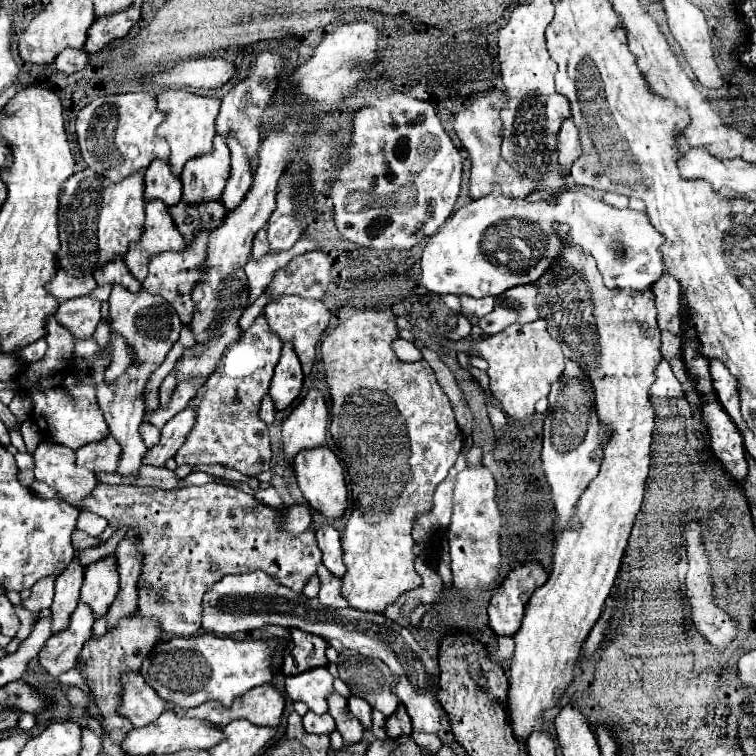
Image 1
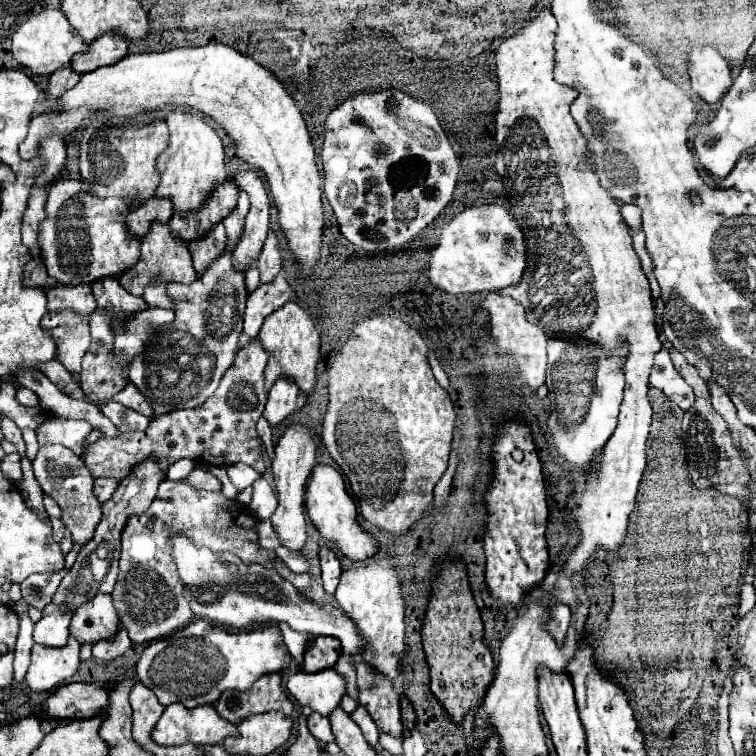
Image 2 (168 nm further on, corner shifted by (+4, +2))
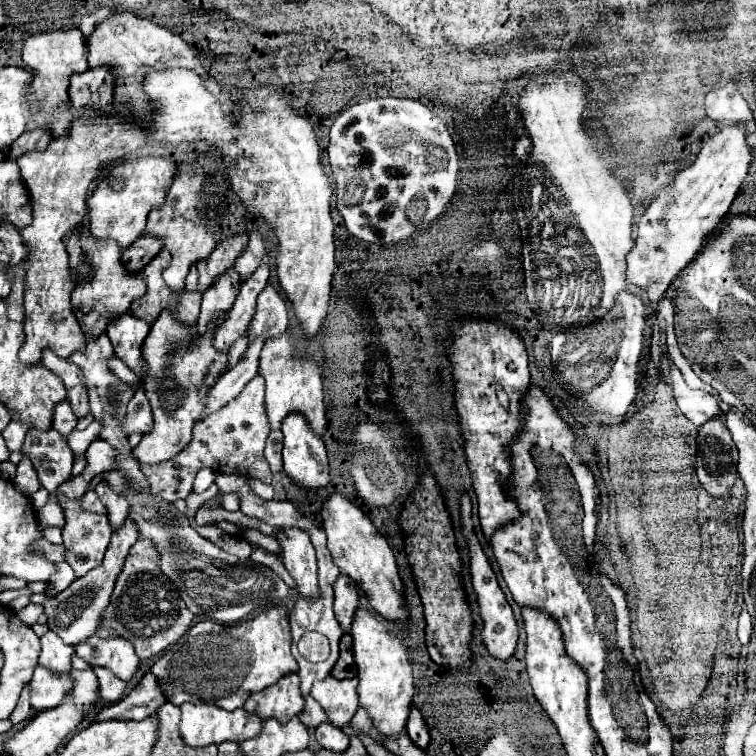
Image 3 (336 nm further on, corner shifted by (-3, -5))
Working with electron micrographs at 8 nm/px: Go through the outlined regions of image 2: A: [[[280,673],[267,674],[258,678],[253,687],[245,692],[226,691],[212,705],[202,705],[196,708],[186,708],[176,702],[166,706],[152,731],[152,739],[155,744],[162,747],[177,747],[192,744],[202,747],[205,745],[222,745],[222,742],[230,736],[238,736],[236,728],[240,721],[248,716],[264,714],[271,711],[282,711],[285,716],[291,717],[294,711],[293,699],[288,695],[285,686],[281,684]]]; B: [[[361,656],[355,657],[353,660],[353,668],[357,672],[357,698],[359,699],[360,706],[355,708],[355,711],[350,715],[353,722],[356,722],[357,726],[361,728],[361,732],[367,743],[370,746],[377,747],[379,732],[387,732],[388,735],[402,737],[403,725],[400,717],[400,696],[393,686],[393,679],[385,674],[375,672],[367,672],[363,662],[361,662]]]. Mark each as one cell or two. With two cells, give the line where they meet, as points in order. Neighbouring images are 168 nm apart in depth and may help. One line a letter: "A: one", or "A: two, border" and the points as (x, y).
A: two, border (213, 705), (220, 717), (231, 721), (235, 725)
B: two, border (360, 705), (367, 710), (367, 713), (380, 730)

